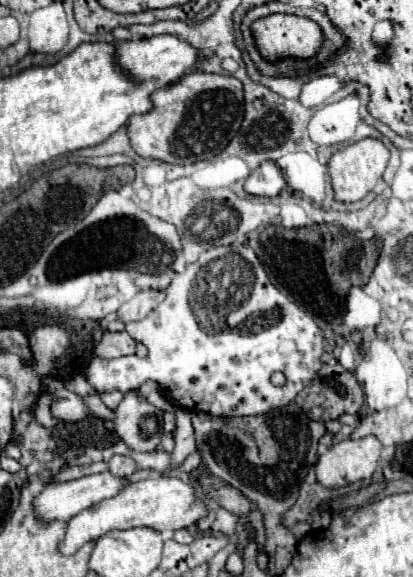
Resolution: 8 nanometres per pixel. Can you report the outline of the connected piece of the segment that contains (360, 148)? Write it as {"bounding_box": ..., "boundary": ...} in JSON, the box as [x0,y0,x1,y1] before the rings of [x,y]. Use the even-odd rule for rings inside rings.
{"bounding_box":[328,137,390,201],"boundary":[[[366,137],[362,141],[356,141],[352,145],[338,149],[328,161],[336,199],[338,201],[360,201],[360,199],[364,199],[374,189],[376,181],[384,175],[384,169],[388,165],[388,157],[390,157],[390,149],[380,139],[374,139],[374,137]]]}

